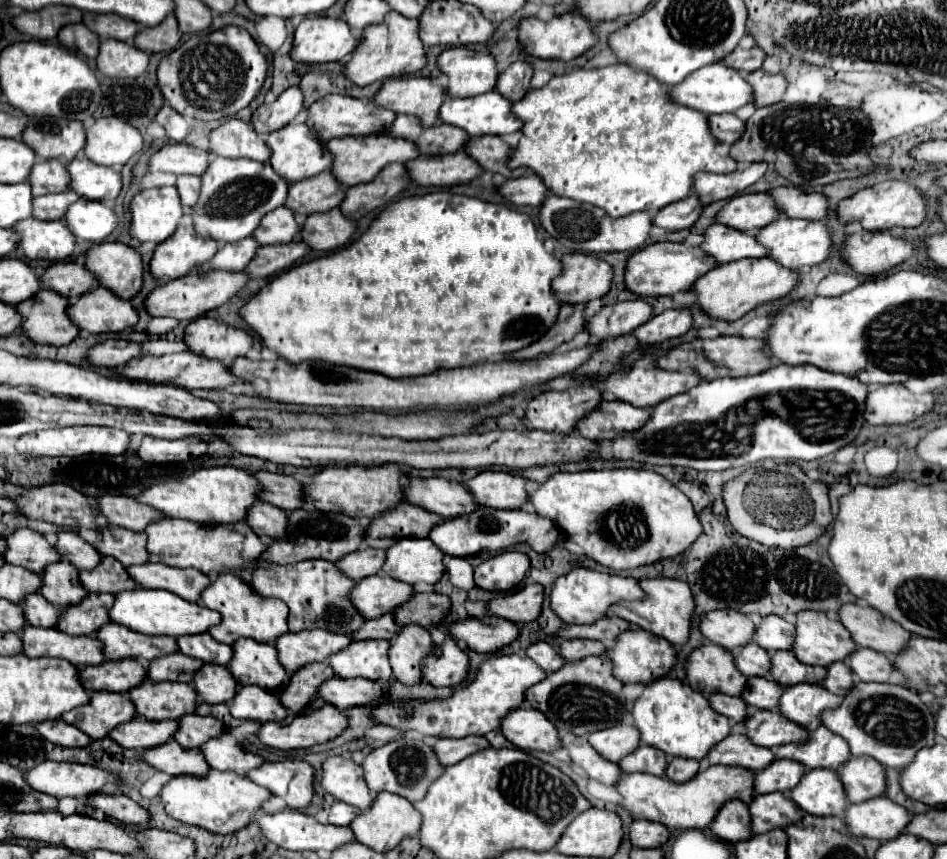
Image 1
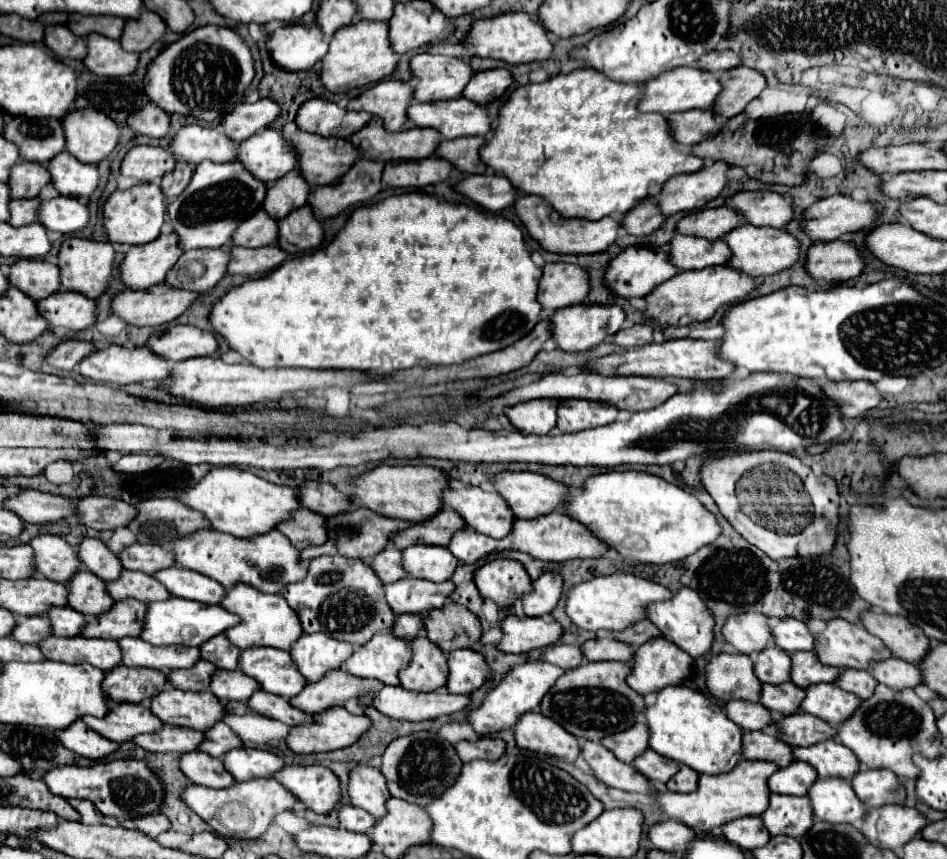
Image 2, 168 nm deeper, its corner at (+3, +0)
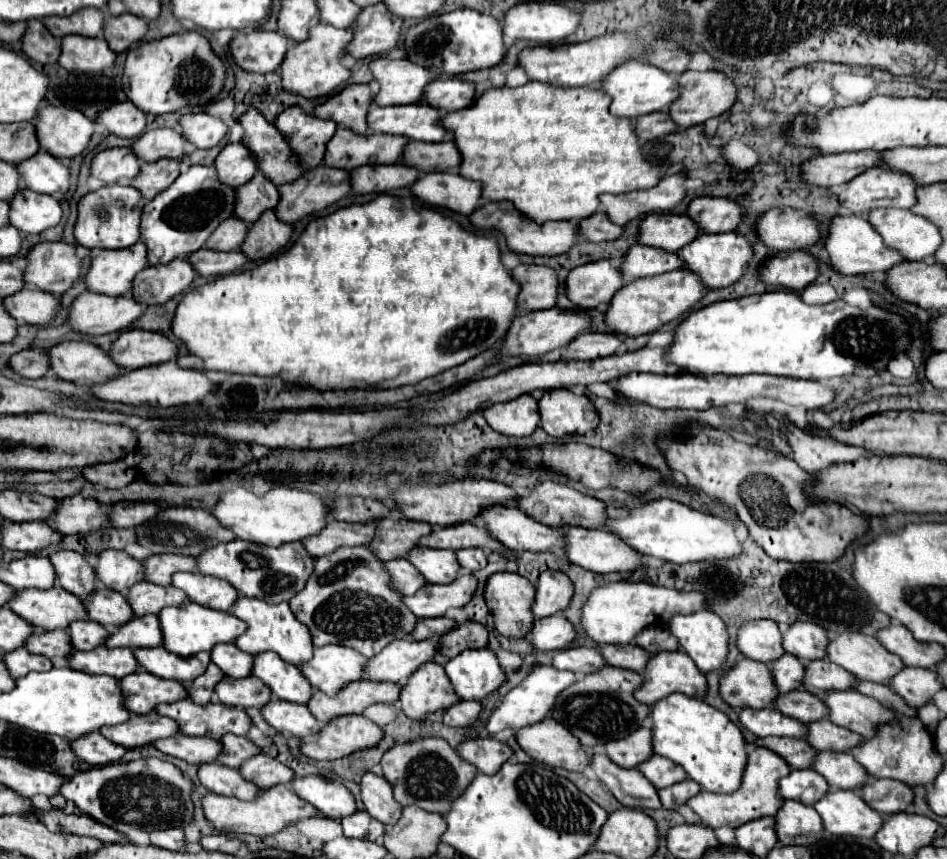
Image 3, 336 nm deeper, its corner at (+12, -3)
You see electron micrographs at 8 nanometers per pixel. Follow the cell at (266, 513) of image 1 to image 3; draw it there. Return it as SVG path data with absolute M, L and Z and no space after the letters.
M328 519L326 527L320 533L300 539L300 543L312 557L322 557L338 547L366 545L370 541L370 535L374 535L372 523L342 523Z

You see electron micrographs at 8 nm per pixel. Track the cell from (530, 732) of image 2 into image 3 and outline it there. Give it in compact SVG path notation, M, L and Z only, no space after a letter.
M544 719L516 731L518 745L536 761L566 771L582 771L590 763L590 755L578 739L554 719Z

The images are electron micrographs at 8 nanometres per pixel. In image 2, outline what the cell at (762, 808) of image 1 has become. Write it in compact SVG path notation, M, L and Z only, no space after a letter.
M771 794L769 808L761 814L765 828L771 836L801 838L813 824L811 800L807 796L783 796Z

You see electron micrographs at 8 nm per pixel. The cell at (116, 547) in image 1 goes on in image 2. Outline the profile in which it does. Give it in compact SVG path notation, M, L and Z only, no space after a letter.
M133 544L125 548L119 554L119 558L123 562L123 568L139 570L149 576L153 576L163 568L175 566L175 556L171 556L171 550L165 550L155 544Z

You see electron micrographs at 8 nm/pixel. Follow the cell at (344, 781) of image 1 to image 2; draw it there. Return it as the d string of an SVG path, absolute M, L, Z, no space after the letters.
M355 766L351 770L349 796L355 806L367 810L377 820L381 820L387 814L385 804L391 798L391 794L387 792L387 782L383 780L383 774L379 768Z

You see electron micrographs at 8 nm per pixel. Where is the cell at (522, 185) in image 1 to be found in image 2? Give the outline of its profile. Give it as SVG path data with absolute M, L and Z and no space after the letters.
M497 174L465 176L455 186L455 192L467 196L475 204L479 204L491 212L509 208L517 198L517 192L511 186L511 182L505 176L497 176Z

